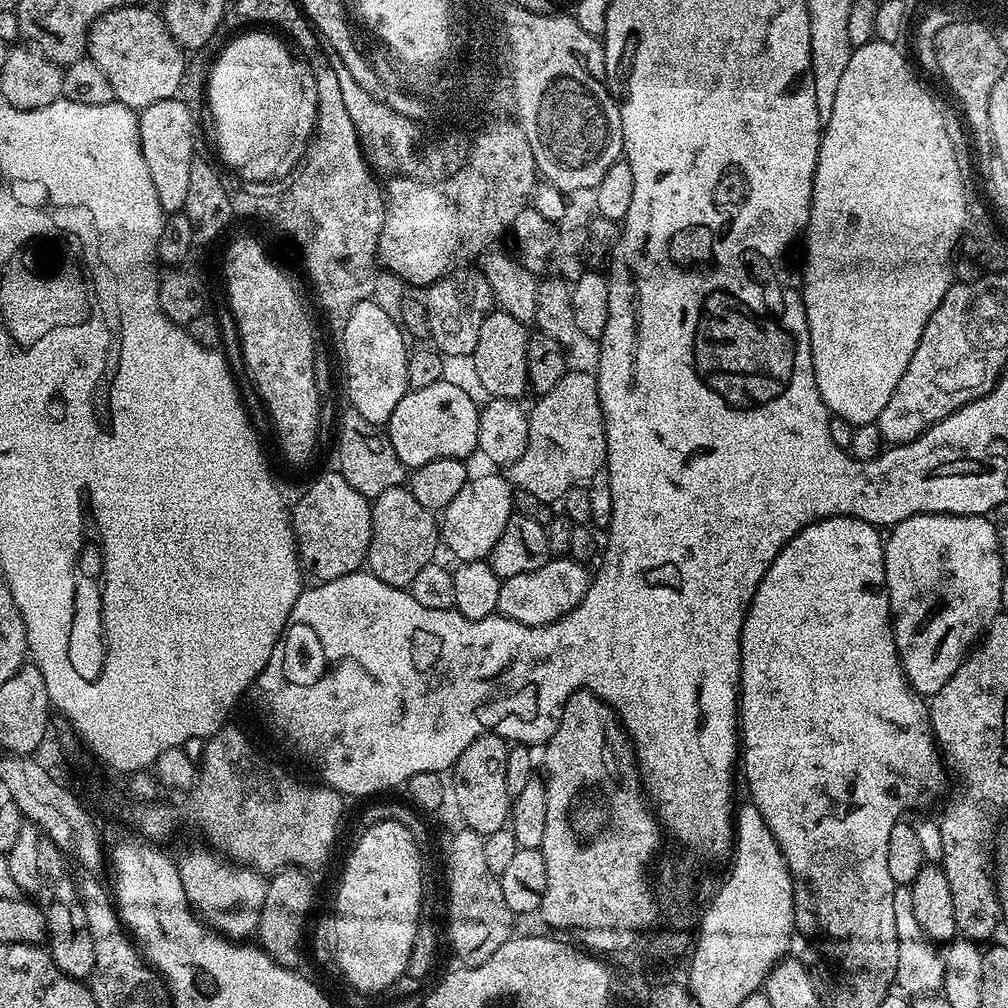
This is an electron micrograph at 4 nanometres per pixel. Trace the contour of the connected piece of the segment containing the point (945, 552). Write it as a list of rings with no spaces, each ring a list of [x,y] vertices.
[[[922,514],[906,518],[887,533],[884,565],[900,665],[919,696],[931,698],[950,682],[954,670],[958,670],[973,645],[983,637],[989,622],[1001,615],[1002,578],[1006,575],[1006,564],[1000,559],[996,527],[988,516]]]

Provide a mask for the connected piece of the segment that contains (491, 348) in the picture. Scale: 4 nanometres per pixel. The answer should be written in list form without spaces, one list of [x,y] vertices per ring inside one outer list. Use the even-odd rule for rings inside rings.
[[[493,310],[482,322],[482,330],[478,334],[478,346],[474,346],[470,357],[472,368],[476,371],[476,380],[489,393],[489,397],[498,400],[520,400],[528,388],[528,371],[526,370],[526,346],[528,345],[529,329],[518,318],[510,314]]]

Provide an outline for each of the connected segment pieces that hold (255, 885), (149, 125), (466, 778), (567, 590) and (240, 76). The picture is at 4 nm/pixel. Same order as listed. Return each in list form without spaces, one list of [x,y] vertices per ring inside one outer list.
[[[192,848],[176,860],[176,869],[186,890],[188,905],[208,927],[237,942],[257,935],[262,902],[266,902],[268,880],[265,873],[254,872],[247,866],[237,866],[215,851],[199,852]]]
[[[179,98],[154,102],[139,109],[138,138],[142,158],[146,158],[150,182],[154,182],[154,194],[165,214],[179,213],[186,202],[186,190],[190,190],[190,166],[197,155],[196,124],[197,117],[190,114]]]
[[[479,736],[462,750],[450,772],[450,792],[456,795],[456,808],[464,819],[463,823],[482,837],[494,834],[494,830],[502,830],[510,820],[510,799],[506,792],[509,749],[509,741],[501,736]]]
[[[549,558],[538,570],[530,570],[530,574],[514,574],[514,578],[500,582],[496,612],[526,626],[542,626],[560,620],[582,602],[590,583],[588,570],[571,558]]]
[[[248,30],[233,37],[216,57],[207,81],[206,106],[214,122],[218,154],[228,167],[248,182],[287,179],[303,159],[307,142],[315,129],[317,90],[313,87],[307,89],[305,75],[303,78],[288,50],[289,45],[279,35],[274,35],[268,30]]]

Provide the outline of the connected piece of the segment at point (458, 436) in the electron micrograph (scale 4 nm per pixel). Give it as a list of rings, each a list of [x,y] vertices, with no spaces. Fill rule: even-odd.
[[[445,378],[434,382],[434,386],[411,389],[402,402],[394,406],[394,414],[390,414],[386,425],[386,435],[405,469],[426,466],[426,462],[434,462],[434,458],[467,461],[468,455],[479,449],[480,408],[462,385],[451,384],[450,380]]]

